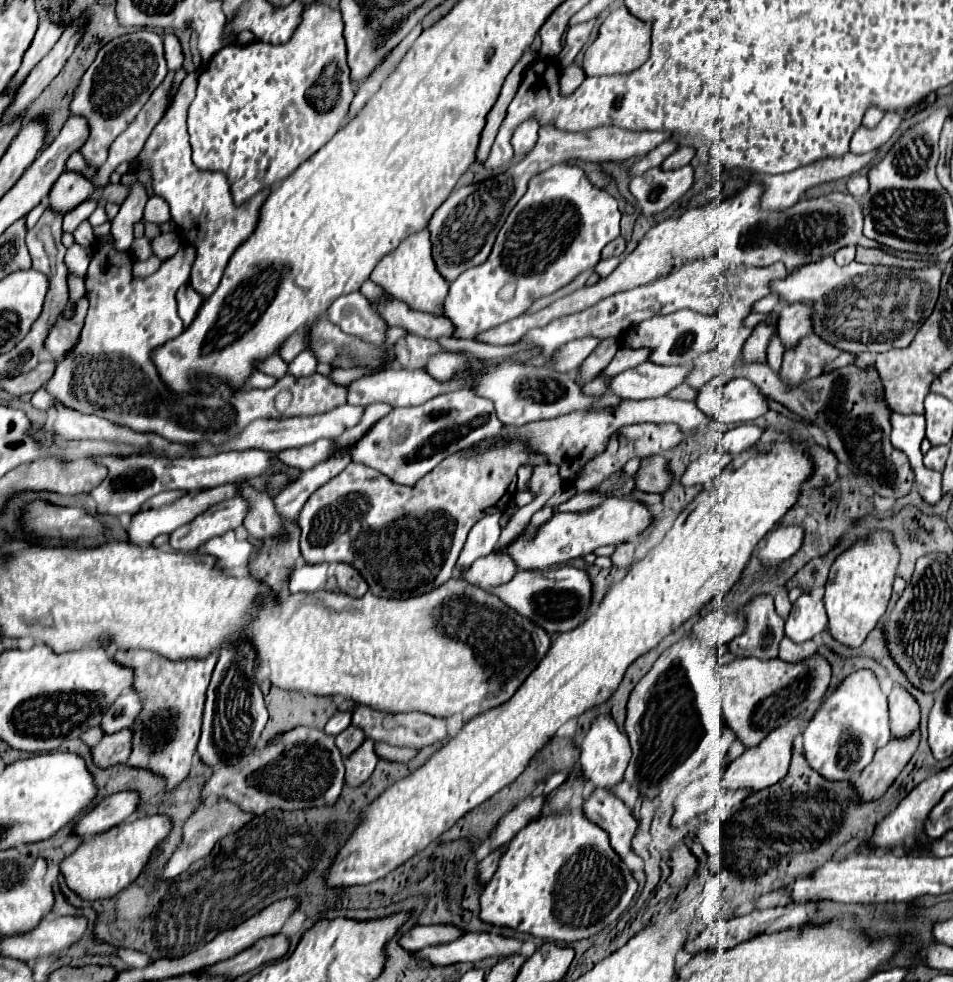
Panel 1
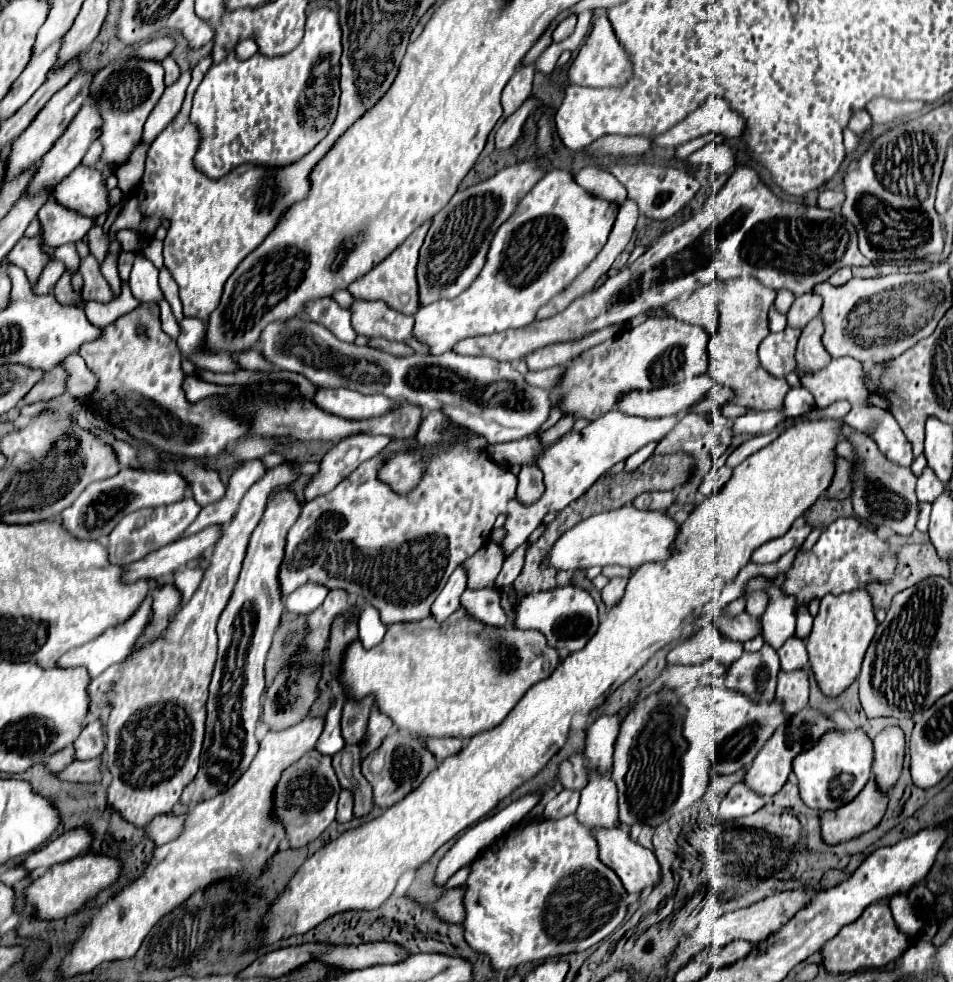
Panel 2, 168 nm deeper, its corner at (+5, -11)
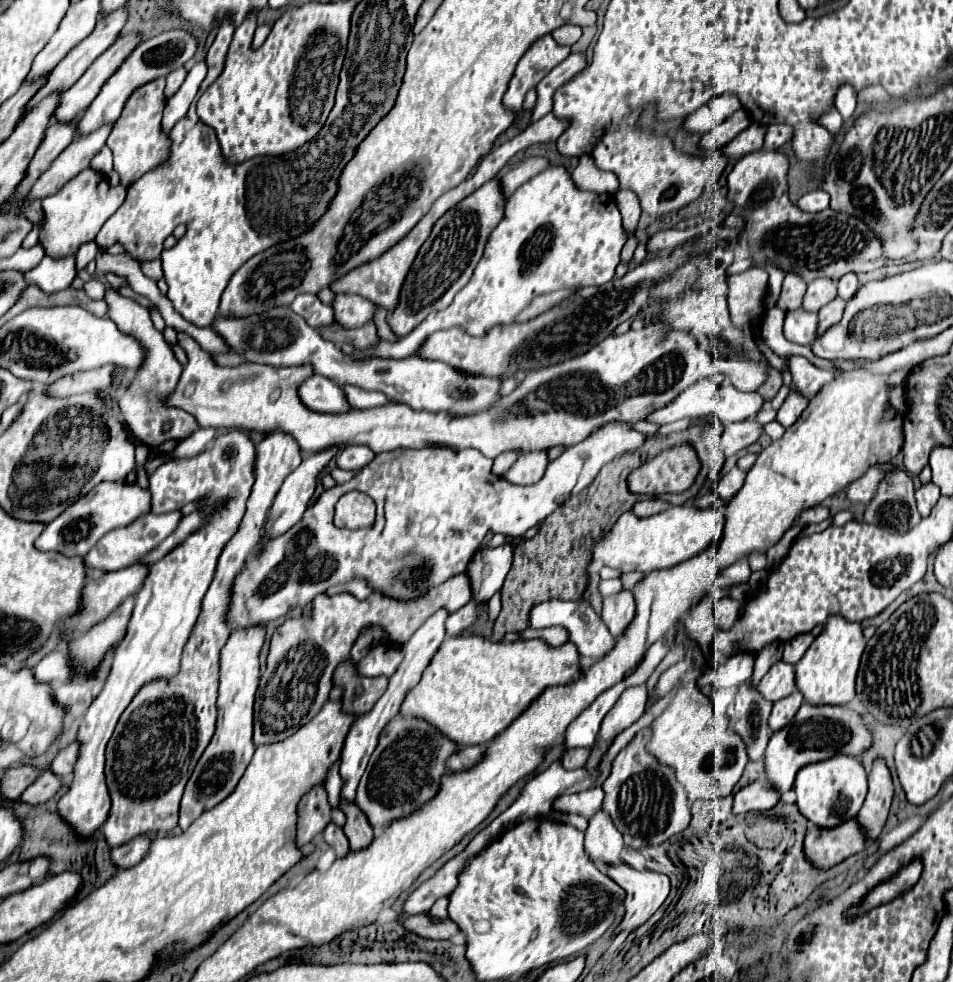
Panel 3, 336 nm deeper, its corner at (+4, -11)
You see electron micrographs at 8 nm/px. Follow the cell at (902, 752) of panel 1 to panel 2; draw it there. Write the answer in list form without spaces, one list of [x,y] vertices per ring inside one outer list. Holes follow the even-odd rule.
[[[874,778],[866,784],[866,788],[852,800],[850,804],[820,814],[820,832],[822,840],[828,846],[850,842],[864,832],[876,828],[886,812],[888,796],[876,792]]]

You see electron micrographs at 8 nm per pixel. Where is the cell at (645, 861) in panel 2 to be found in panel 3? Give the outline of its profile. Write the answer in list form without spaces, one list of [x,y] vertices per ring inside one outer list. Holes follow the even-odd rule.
[[[615,862],[603,866],[603,872],[611,876],[621,888],[625,888],[625,918],[615,932],[635,930],[665,902],[669,894],[669,876],[653,870],[639,870],[627,862]]]

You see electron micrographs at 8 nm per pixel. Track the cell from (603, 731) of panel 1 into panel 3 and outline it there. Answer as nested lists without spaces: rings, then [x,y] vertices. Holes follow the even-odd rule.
[[[599,808],[589,818],[589,826],[585,830],[585,850],[593,862],[609,864],[619,860],[623,850],[623,836],[603,808]]]

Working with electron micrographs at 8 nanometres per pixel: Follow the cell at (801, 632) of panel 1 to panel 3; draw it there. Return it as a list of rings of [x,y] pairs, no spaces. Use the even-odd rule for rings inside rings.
[[[785,660],[775,662],[759,682],[761,694],[771,702],[777,702],[789,696],[791,692],[795,692],[795,688],[797,688],[795,686],[795,666]]]

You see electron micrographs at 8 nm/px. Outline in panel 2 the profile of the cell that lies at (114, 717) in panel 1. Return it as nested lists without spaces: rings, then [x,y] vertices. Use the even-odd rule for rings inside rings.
[[[96,720],[96,722],[88,724],[80,732],[78,740],[74,742],[74,750],[76,750],[74,758],[78,758],[78,760],[98,758],[104,752],[104,748],[106,748],[106,730],[100,724],[100,720]]]

